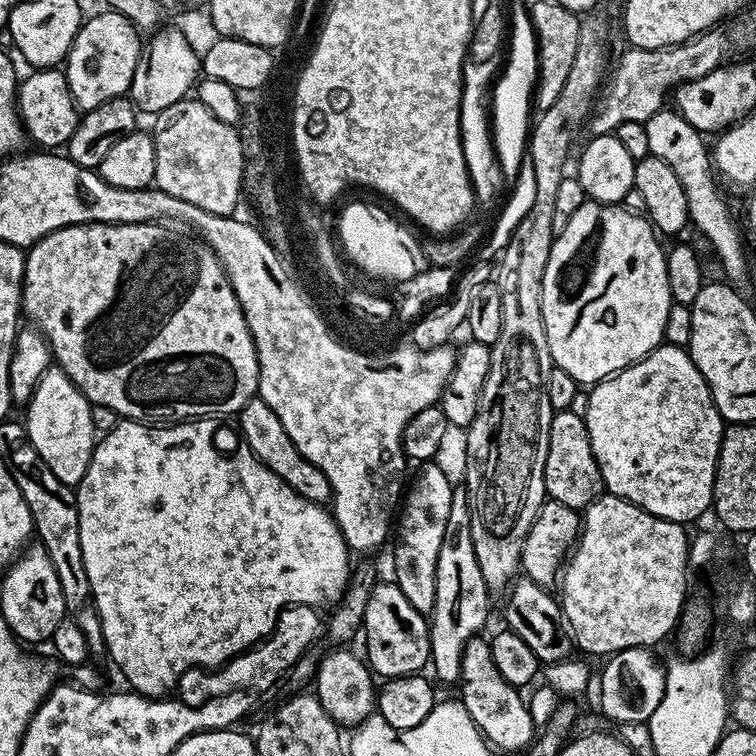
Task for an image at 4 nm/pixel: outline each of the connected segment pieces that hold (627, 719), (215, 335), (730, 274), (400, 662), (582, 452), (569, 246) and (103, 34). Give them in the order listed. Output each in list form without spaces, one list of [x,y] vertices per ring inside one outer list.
[[[628,647],[626,650],[618,651],[612,654],[603,664],[605,664],[602,674],[600,676],[600,708],[603,712],[603,714],[610,720],[614,722],[620,722],[622,724],[646,724],[650,718],[651,714],[654,714],[654,712],[657,710],[658,705],[660,701],[662,700],[662,694],[665,693],[665,678],[663,671],[658,670],[655,672],[655,670],[652,668],[656,664],[656,660],[651,653],[653,652],[649,647]]]
[[[164,222],[155,224],[71,224],[46,234],[31,248],[24,258],[24,298],[22,312],[25,317],[40,320],[39,331],[44,333],[52,348],[55,363],[63,368],[74,386],[87,398],[88,403],[110,406],[122,418],[141,422],[183,422],[193,418],[225,418],[239,414],[246,402],[257,395],[260,387],[258,354],[248,329],[242,306],[232,289],[222,262],[214,249],[199,235],[191,231],[179,232],[179,227]]]
[[[672,106],[660,108],[654,118],[644,123],[644,129],[649,153],[662,158],[662,162],[666,162],[666,166],[674,170],[678,182],[682,182],[682,190],[686,190],[688,219],[716,247],[716,256],[724,270],[723,279],[740,296],[751,297],[752,280],[748,277],[748,256],[744,253],[744,240],[740,237],[740,228],[736,225],[735,218],[716,189],[717,177],[714,175],[709,145],[704,145],[705,137],[697,128],[690,126],[690,122],[686,122],[686,118],[682,118],[680,112]]]
[[[378,582],[373,586],[369,601],[366,602],[363,638],[368,647],[366,663],[377,677],[415,676],[429,667],[432,655],[429,621],[425,613],[410,606],[410,598],[406,598],[406,594],[402,594],[402,590],[394,582]]]
[[[556,410],[552,414],[544,467],[544,490],[548,500],[577,510],[587,508],[605,491],[604,479],[590,446],[586,422],[567,410]]]
[[[585,202],[582,206],[578,206],[578,210],[574,210],[574,214],[570,214],[570,222],[566,222],[566,230],[555,233],[552,249],[549,252],[549,260],[546,262],[545,272],[539,281],[542,322],[546,326],[546,342],[548,343],[548,353],[552,355],[553,365],[566,370],[566,374],[570,374],[570,378],[574,378],[577,385],[591,386],[615,376],[624,368],[637,364],[644,356],[649,356],[655,348],[660,347],[664,340],[666,314],[670,314],[674,301],[666,278],[666,262],[664,261],[666,252],[663,247],[660,249],[660,244],[656,239],[658,239],[657,233],[643,215],[624,206],[595,202]]]
[[[103,11],[81,23],[66,57],[68,89],[74,93],[77,105],[85,109],[123,97],[131,89],[134,70],[142,55],[142,36],[136,25],[122,14]]]

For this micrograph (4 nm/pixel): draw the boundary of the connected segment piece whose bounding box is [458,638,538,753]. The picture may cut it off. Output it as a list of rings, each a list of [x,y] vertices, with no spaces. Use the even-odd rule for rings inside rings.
[[[477,638],[466,642],[462,650],[462,670],[458,681],[460,688],[459,703],[466,706],[474,726],[493,748],[504,752],[520,752],[532,744],[538,727],[532,721],[532,712],[523,700],[521,689],[508,684],[502,674],[498,674],[498,665],[494,662],[491,643],[487,639]]]

